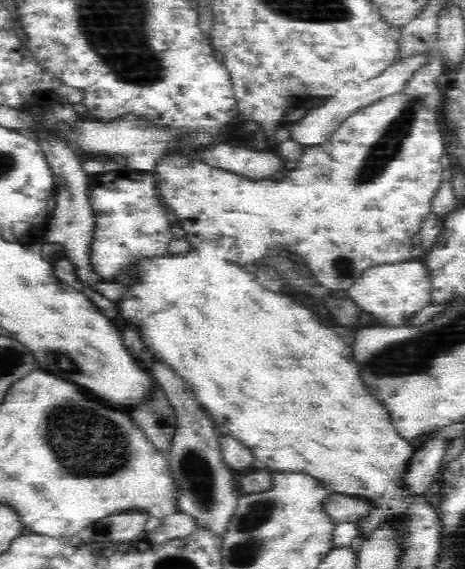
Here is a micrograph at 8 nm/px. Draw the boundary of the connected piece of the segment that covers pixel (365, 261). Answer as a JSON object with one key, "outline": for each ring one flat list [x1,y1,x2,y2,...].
{"outline":[[440,56,434,57,429,66,419,70,415,78,399,94,387,96,378,101,365,106,361,110,345,118,341,126,337,127,335,132,322,145,312,145,306,147,305,154,297,161,297,167,290,169,285,173,285,178,267,177,265,180,249,180,249,178,223,170,223,168,211,166,207,162,200,160,199,157,187,156,187,154,169,155,163,158,155,167,151,174,152,185,156,190,156,197,160,204,167,210,170,217,178,221,181,230,185,232,185,239,189,243,190,250,195,251,202,257,209,259,218,259,232,262,239,266,249,263,258,263,267,256,277,254,281,250,285,252,295,252,305,257,305,264,311,270,315,280,331,290,344,291,350,288,350,284,361,278,361,273,365,270,377,268,377,266,399,264,405,261,411,261,413,257,413,246,416,243,416,237,419,232,423,219,432,211,431,199,435,189,443,185,441,180,440,158,445,154,445,143,442,137,441,115,444,106,443,90,435,84,439,74,443,74,442,61]]}

